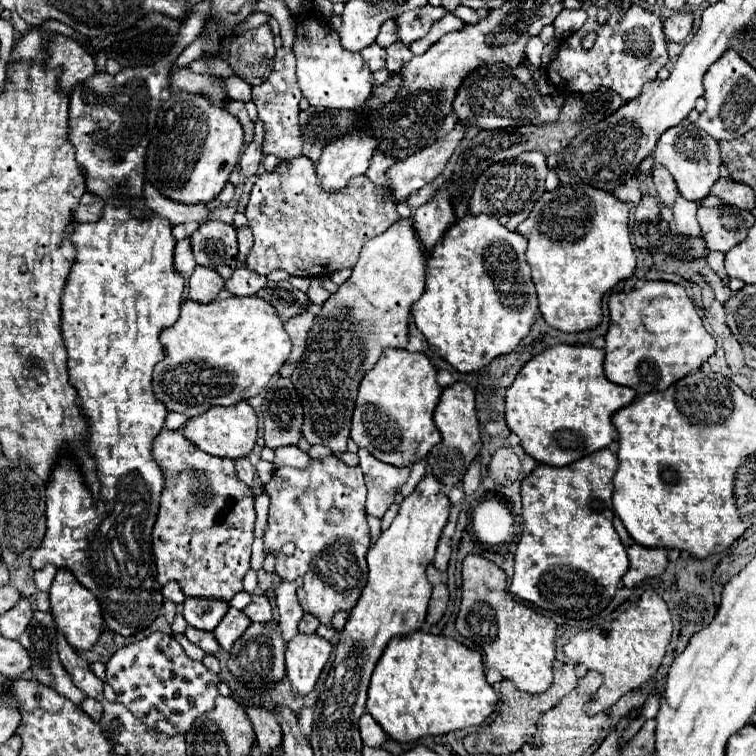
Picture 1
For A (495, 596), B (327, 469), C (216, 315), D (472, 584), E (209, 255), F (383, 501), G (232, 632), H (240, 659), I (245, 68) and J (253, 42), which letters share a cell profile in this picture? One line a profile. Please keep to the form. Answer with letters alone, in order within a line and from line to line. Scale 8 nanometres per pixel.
A D
B
C
E
F
G
H
I J

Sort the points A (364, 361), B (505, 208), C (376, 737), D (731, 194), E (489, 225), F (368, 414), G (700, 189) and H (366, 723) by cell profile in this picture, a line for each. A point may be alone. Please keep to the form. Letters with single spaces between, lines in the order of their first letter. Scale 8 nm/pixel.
A
B
C H
D
E
F
G

